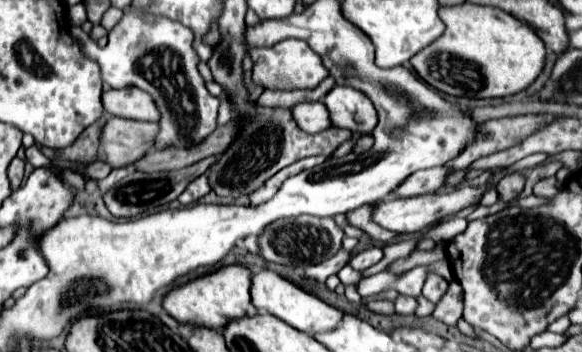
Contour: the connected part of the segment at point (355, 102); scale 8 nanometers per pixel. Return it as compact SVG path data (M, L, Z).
M335 85L325 97L325 107L329 109L331 123L353 131L369 135L377 125L377 111L367 95L353 87Z

